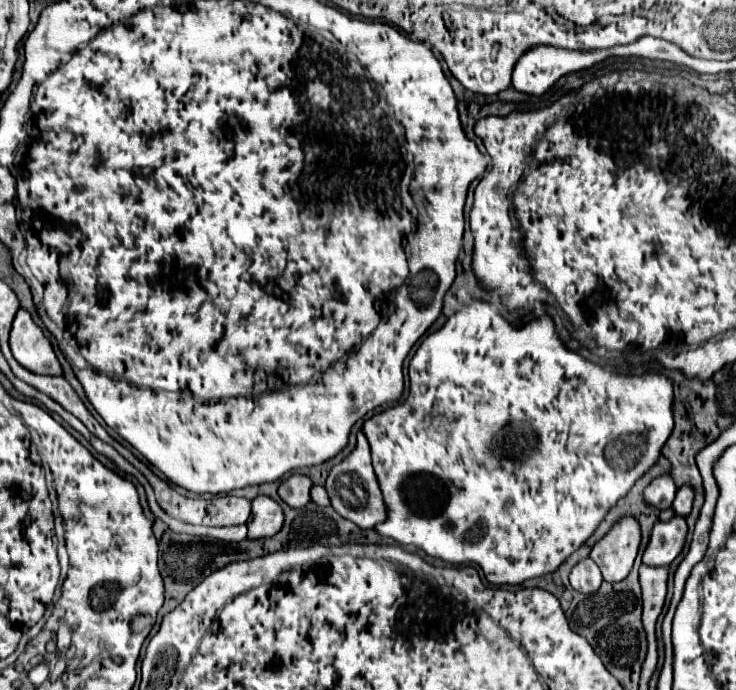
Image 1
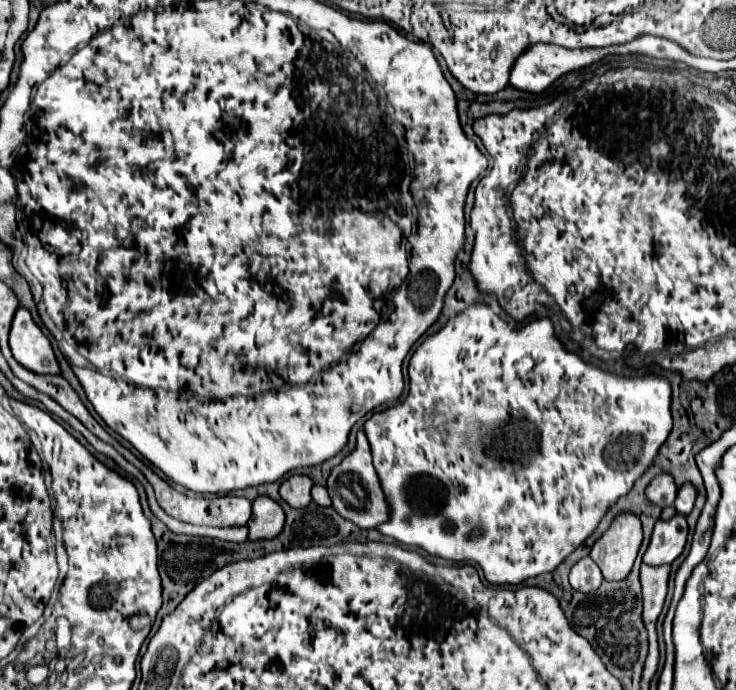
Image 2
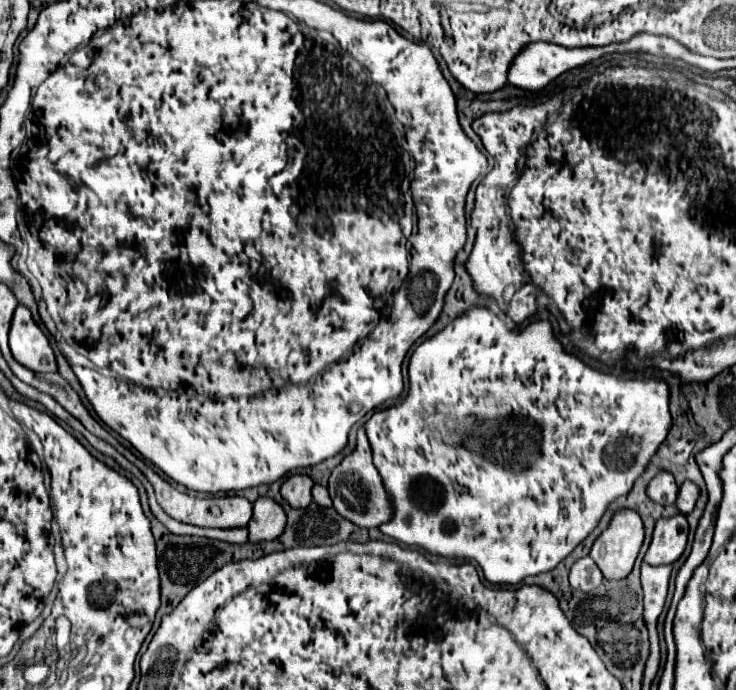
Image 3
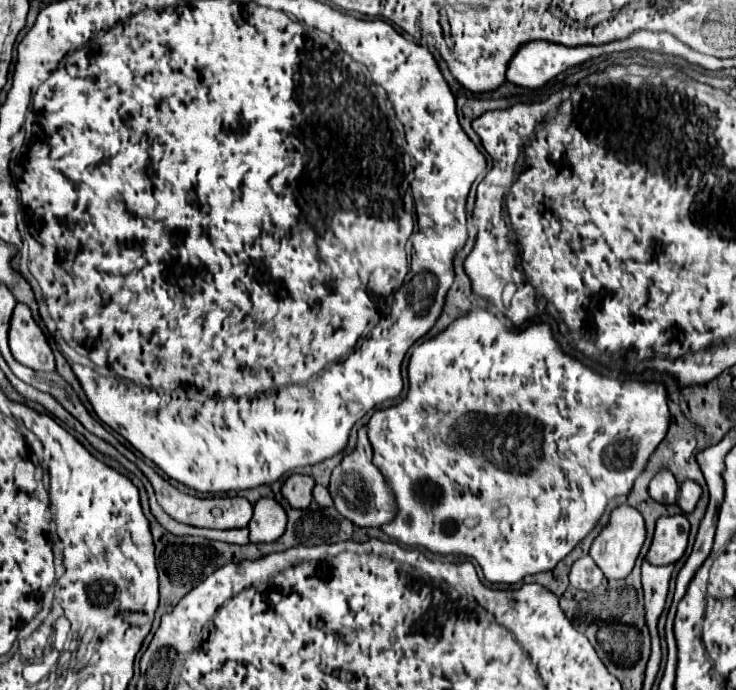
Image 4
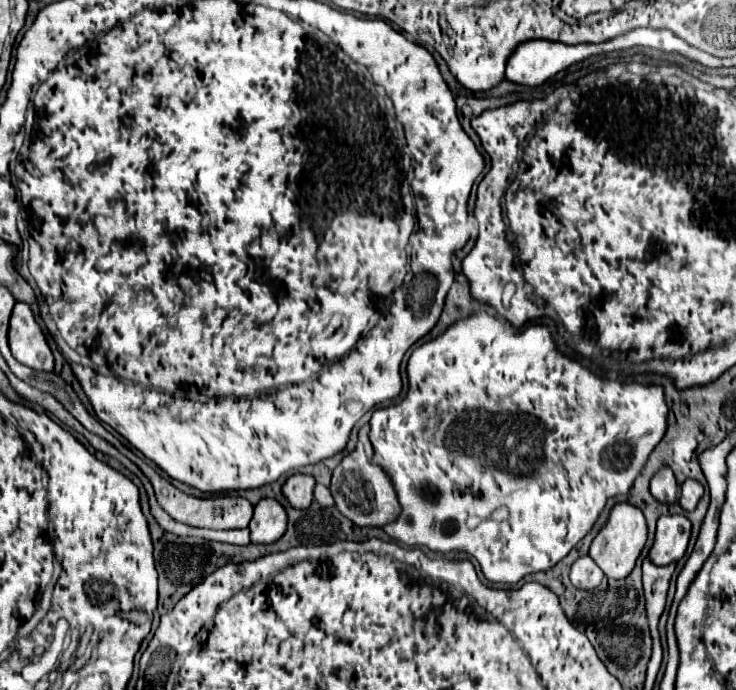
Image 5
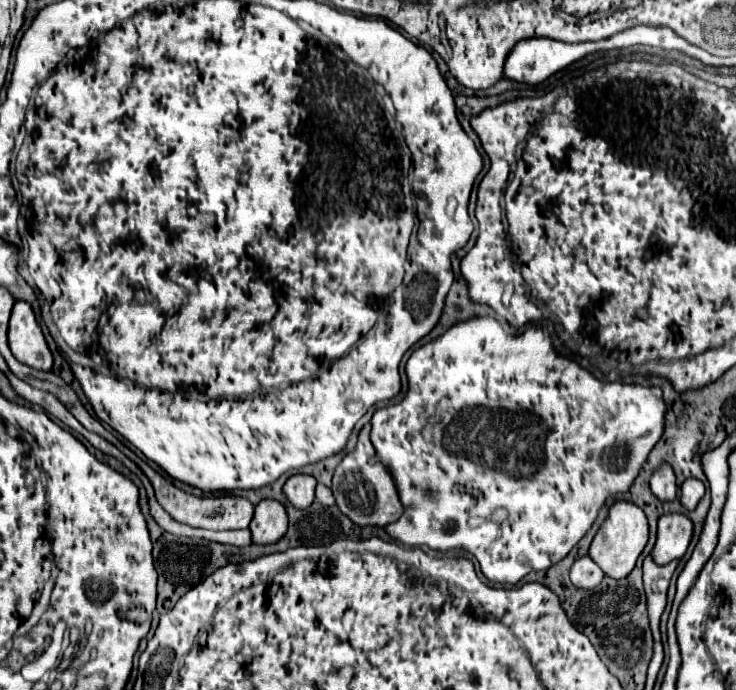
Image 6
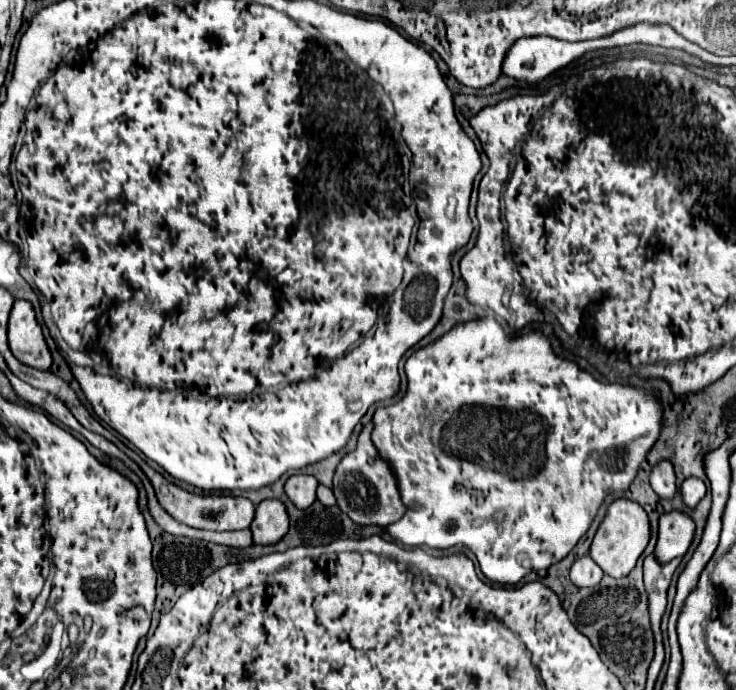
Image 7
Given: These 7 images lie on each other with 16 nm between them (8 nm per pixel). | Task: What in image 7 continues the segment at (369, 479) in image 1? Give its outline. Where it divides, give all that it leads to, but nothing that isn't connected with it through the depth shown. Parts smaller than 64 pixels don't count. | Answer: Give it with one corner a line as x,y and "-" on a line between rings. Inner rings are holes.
366,424
362,434
358,436
358,446
354,452
348,452
342,462
336,468
334,474
334,496
338,500
338,506
344,514
348,514
356,524
378,524
388,526
400,520
404,516
404,504
400,500
396,476
392,472
392,466
380,458
376,452
376,446
372,444
372,428
374,424

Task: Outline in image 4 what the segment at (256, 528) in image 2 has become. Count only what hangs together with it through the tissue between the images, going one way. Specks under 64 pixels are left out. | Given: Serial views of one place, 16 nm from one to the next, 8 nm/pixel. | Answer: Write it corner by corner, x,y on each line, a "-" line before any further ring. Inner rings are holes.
260,498
254,504
254,516
248,524
250,542
274,542
286,530
284,508
272,498

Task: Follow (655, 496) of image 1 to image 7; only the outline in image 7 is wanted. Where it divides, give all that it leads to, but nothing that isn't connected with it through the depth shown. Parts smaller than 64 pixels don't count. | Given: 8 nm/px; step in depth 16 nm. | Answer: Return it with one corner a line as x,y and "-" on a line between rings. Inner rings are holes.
660,460
650,472
650,484
654,492
662,498
672,498
676,494
676,476
674,476
674,466
668,460

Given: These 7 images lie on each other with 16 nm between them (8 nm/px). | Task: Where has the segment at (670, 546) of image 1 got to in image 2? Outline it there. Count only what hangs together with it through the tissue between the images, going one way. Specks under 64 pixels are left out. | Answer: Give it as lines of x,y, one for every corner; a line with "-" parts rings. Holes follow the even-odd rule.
672,516
670,520
658,520
652,532
650,546
644,554
644,562
652,566
672,564
686,546
688,524
684,516

